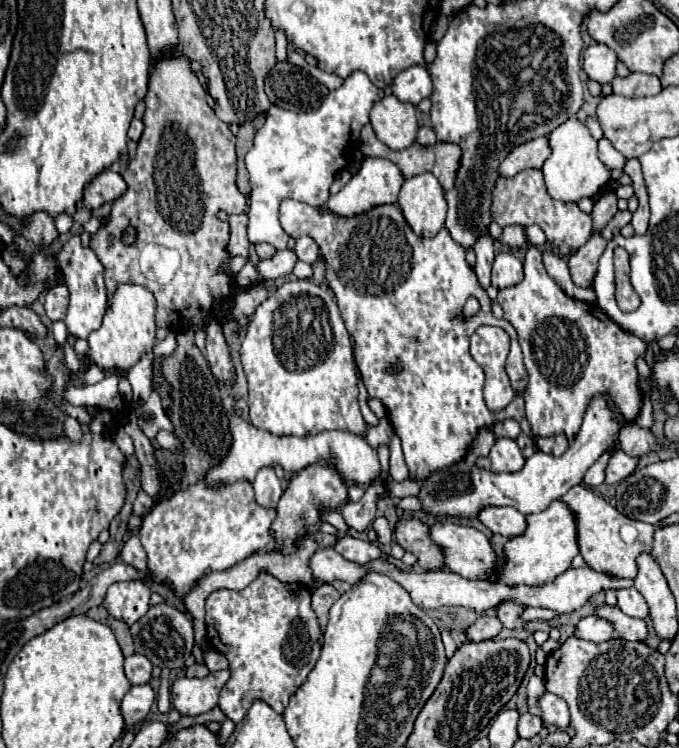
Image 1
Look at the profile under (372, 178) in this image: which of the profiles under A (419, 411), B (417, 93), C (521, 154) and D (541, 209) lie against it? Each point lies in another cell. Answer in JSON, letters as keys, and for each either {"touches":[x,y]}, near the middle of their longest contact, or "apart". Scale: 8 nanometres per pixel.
{"A":{"touches":[359,214]},"B":"apart","C":"apart","D":"apart"}

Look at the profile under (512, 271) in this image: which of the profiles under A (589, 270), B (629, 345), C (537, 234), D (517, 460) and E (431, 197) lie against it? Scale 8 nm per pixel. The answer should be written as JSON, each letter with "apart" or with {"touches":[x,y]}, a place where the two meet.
{"A":"apart","B":{"touches":[516,283]},"C":"apart","D":"apart","E":"apart"}

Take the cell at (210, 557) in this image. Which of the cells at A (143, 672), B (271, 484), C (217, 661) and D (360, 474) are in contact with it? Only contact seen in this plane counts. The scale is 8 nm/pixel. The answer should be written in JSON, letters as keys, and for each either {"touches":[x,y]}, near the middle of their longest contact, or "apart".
{"A":"apart","B":{"touches":[257,502]},"C":"apart","D":{"touches":[227,482]}}

